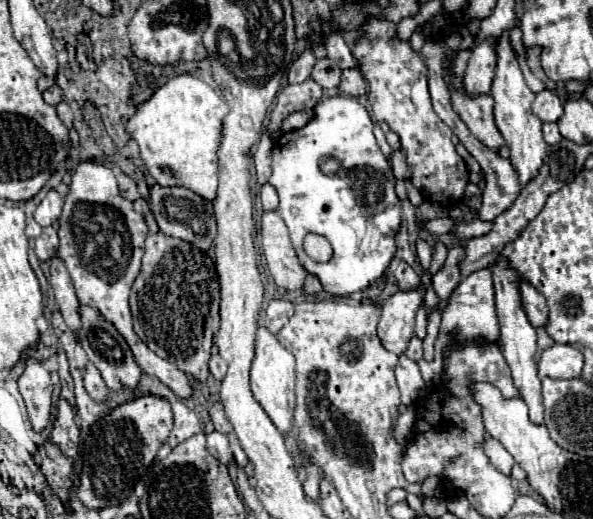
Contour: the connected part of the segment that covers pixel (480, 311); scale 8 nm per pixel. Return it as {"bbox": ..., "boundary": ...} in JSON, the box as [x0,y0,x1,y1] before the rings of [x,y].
{"bbox":[436,268,500,358],"boundary":[[[488,268],[476,270],[472,272],[468,278],[464,278],[458,288],[452,292],[448,306],[442,312],[442,326],[440,326],[440,334],[436,340],[436,358],[440,358],[442,350],[452,346],[450,340],[450,332],[458,332],[460,338],[464,340],[472,340],[472,338],[486,338],[488,342],[494,342],[500,338],[500,328],[498,328],[498,316],[496,316],[496,308],[494,308],[494,286],[492,286],[492,272]]]}

